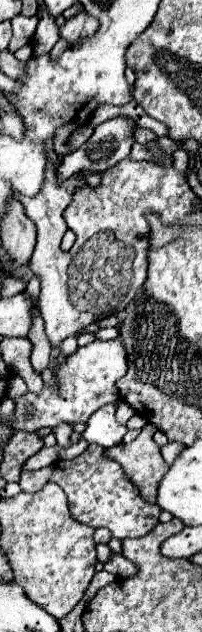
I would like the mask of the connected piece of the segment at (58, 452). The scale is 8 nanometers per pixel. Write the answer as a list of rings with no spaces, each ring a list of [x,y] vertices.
[[[80,438],[80,442],[68,446],[68,448],[62,448],[62,446],[52,446],[52,448],[40,448],[32,458],[28,458],[28,462],[24,464],[24,470],[38,470],[38,468],[44,468],[48,464],[52,464],[56,458],[74,458],[78,456],[84,448],[88,446],[88,442],[84,438]]]

